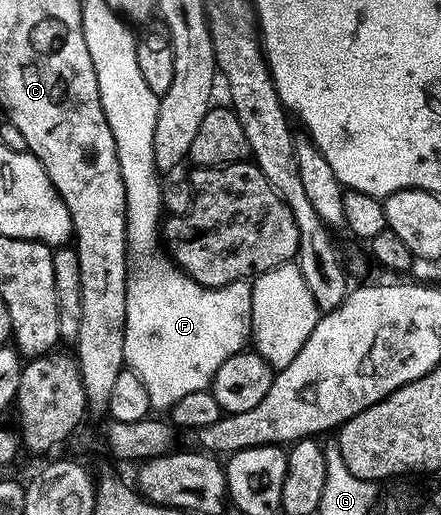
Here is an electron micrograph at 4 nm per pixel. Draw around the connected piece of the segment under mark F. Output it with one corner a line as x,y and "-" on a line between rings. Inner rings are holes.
125,191
125,249
129,268
123,341
125,367
143,381
150,408
157,413
168,412
175,401
187,397
187,393
206,390
212,384
219,365
246,350
253,330
251,297
255,294
252,282
244,279
222,287
204,287
175,265
174,260
172,263
164,259
162,247
163,207
133,207
133,191

